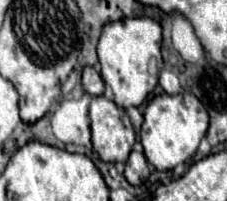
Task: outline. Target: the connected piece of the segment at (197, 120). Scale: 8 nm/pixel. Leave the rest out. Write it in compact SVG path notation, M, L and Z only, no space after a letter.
M191 92L157 94L149 100L143 116L145 120L143 120L139 138L145 150L147 162L156 170L173 170L177 164L191 158L209 126L209 114L203 102Z

